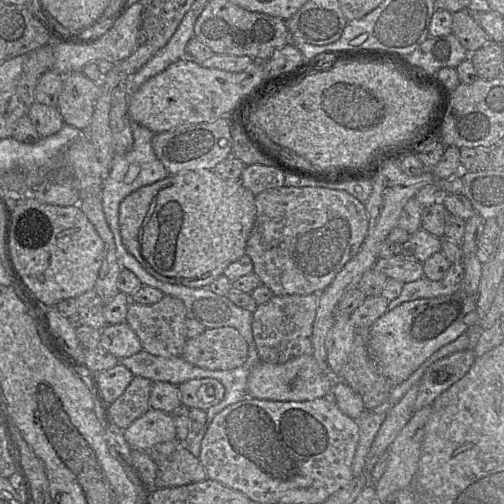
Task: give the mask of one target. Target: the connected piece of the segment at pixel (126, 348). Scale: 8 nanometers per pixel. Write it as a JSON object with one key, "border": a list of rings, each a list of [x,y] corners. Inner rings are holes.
{"border":[[[126,323],[108,324],[101,329],[99,346],[118,359],[130,357],[142,351],[138,336]]]}

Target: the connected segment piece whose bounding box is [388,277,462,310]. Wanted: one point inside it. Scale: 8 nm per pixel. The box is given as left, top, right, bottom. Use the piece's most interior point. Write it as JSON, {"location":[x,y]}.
{"location":[422,288]}

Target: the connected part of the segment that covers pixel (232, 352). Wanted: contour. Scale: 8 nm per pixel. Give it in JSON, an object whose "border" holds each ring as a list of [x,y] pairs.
{"border":[[[233,327],[205,329],[199,336],[187,339],[181,357],[208,370],[233,370],[242,366],[248,355],[248,344]]]}

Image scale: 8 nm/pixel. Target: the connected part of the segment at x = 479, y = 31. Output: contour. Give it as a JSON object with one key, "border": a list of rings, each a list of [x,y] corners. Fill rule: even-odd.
{"border":[[[467,9],[452,14],[452,33],[470,54],[491,40]]]}

